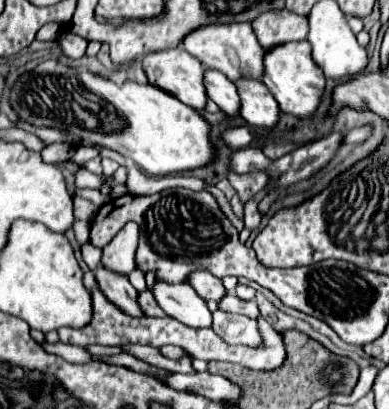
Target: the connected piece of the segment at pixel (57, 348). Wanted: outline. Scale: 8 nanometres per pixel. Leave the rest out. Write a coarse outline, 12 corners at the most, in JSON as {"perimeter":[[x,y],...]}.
{"perimeter":[[49,344],[43,348],[67,362],[85,364],[93,356],[85,348],[69,344]]}

